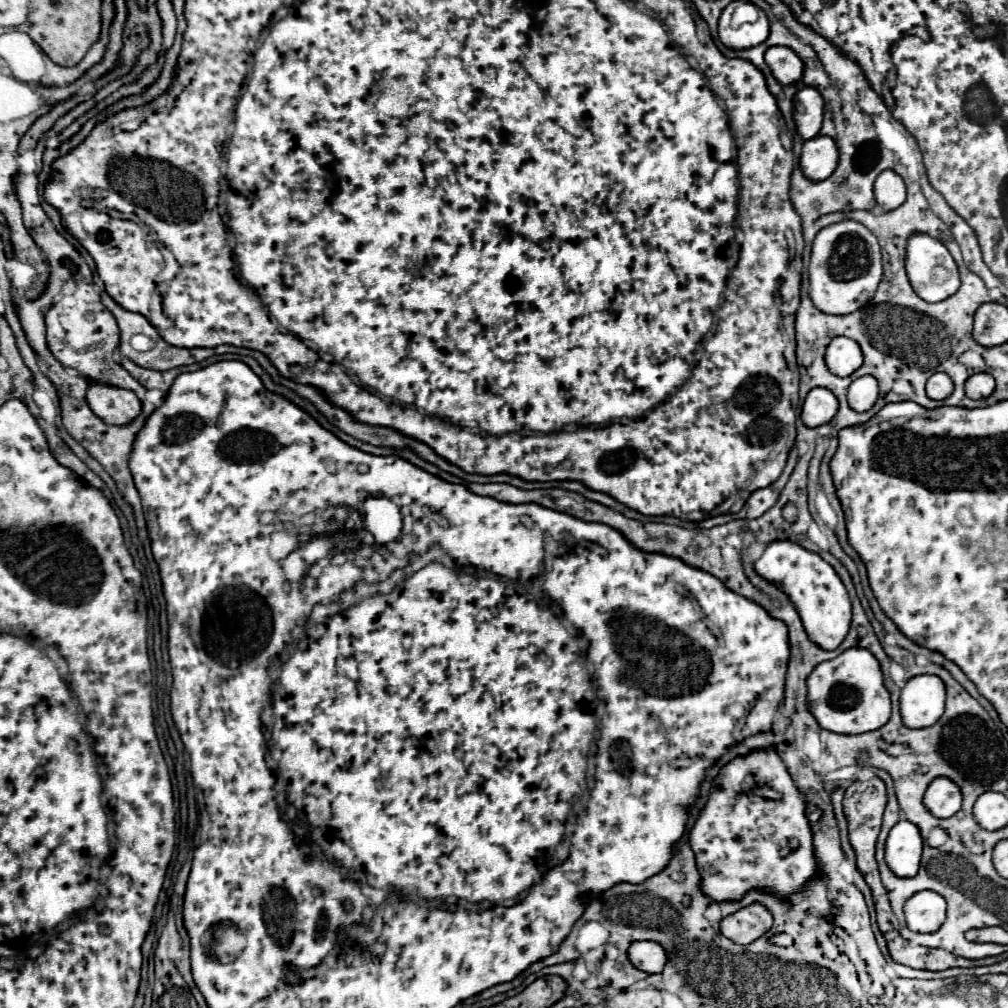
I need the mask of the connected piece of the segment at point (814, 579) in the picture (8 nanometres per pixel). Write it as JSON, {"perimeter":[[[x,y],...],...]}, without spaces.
{"perimeter":[[[788,539],[772,541],[766,545],[766,551],[762,553],[762,557],[754,561],[754,571],[788,595],[788,599],[792,601],[794,609],[802,619],[808,639],[814,645],[818,645],[820,649],[832,651],[842,643],[842,639],[850,629],[852,607],[850,607],[846,587],[840,581],[838,573],[820,555],[806,551],[804,547]]]}

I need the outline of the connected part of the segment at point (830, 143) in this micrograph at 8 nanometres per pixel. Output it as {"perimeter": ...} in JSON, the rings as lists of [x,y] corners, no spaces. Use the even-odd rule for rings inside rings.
{"perimeter":[[[816,135],[808,141],[804,141],[802,155],[800,155],[800,167],[806,177],[812,181],[824,181],[834,173],[838,165],[838,147],[832,137]]]}

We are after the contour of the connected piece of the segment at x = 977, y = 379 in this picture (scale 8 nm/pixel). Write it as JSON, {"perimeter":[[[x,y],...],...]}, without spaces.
{"perimeter":[[[974,373],[966,381],[966,395],[970,399],[988,397],[992,391],[994,391],[994,377],[990,377],[990,373]]]}

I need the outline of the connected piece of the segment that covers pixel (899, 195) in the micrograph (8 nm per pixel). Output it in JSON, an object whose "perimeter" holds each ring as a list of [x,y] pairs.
{"perimeter":[[[892,169],[882,171],[874,181],[874,195],[876,195],[876,203],[878,203],[878,207],[882,207],[882,211],[896,209],[898,205],[902,205],[902,201],[906,201],[904,179]]]}

